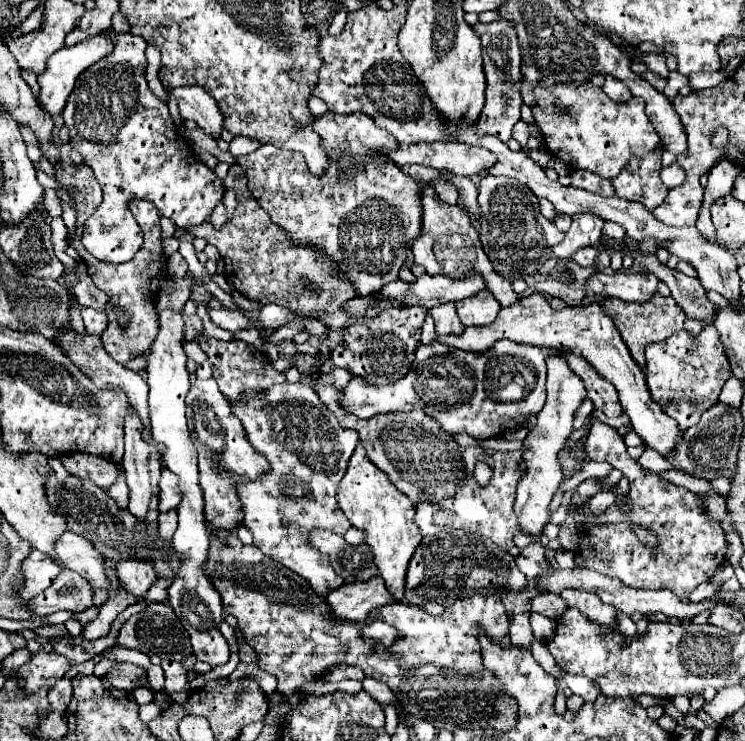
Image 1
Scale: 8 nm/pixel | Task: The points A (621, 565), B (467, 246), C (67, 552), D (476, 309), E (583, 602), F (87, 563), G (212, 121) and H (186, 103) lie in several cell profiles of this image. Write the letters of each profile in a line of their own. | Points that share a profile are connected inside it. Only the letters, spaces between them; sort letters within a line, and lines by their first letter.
A
B
C F
D
E
G H

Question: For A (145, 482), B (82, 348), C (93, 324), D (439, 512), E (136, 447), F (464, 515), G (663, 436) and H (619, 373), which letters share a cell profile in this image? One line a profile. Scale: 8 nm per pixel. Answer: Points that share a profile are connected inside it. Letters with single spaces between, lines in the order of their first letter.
A E
B
C
D F
G H

